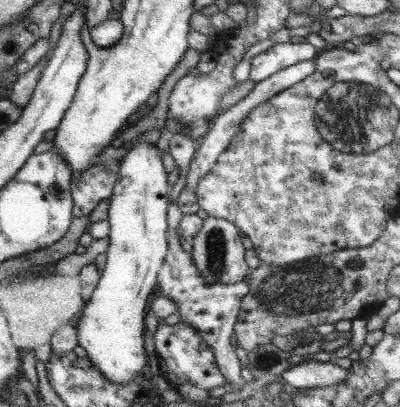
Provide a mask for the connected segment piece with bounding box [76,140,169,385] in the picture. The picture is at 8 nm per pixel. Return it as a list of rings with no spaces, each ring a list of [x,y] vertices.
[[[137,142],[119,162],[118,181],[110,198],[107,261],[97,288],[76,320],[78,345],[87,352],[94,367],[112,383],[128,383],[146,366],[144,312],[148,296],[156,288],[160,264],[166,258],[168,242],[168,182],[158,147]]]

